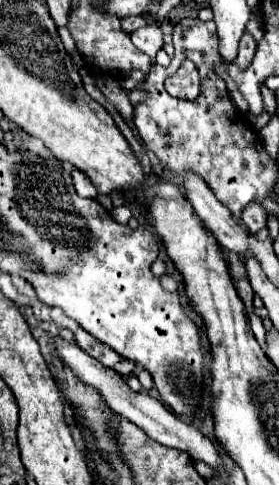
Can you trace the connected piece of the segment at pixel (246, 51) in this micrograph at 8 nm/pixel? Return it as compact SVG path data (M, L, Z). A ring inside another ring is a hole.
M244 33L242 39L240 39L240 49L238 49L238 57L236 57L236 65L240 69L246 69L252 59L254 59L254 53L256 53L256 41L250 33Z

